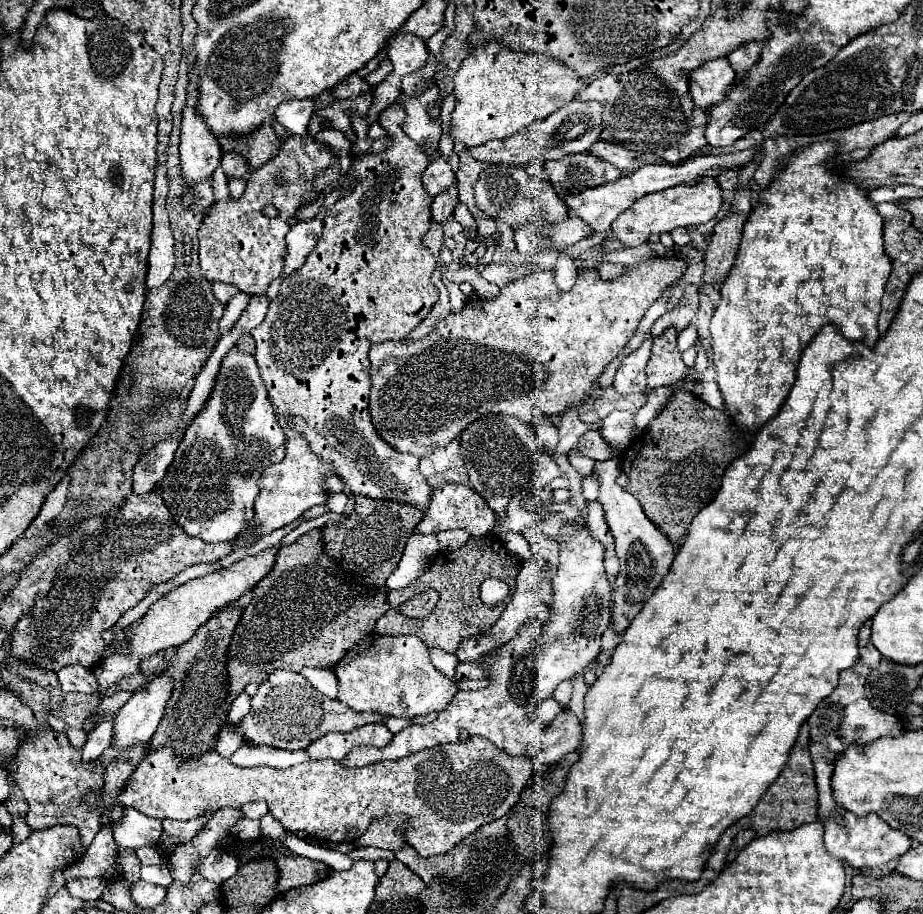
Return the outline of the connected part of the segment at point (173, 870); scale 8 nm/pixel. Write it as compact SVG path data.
M192 842L178 844L176 850L170 856L170 862L168 862L168 868L170 868L170 874L172 874L174 882L188 884L190 878L192 878L192 874L194 874L196 862L198 862L198 850L196 850L196 846Z

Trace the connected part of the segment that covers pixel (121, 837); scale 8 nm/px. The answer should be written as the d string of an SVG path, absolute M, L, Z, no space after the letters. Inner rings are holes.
M124 808L126 816L122 822L114 822L114 838L118 846L126 848L142 848L148 844L156 844L162 834L162 822L140 814L134 808Z

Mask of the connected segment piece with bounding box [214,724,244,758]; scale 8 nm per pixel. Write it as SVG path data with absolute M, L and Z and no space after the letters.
M228 724L228 726L224 726L224 728L220 730L214 750L216 750L220 756L230 758L242 744L244 744L244 742L242 742L242 738L238 738L238 732L234 730L234 726Z

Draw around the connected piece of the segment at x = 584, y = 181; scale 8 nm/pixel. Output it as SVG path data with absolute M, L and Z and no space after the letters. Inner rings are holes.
M568 154L558 160L558 164L546 164L546 178L556 186L556 190L584 190L590 186L606 184L618 180L622 172L610 162L590 154Z

